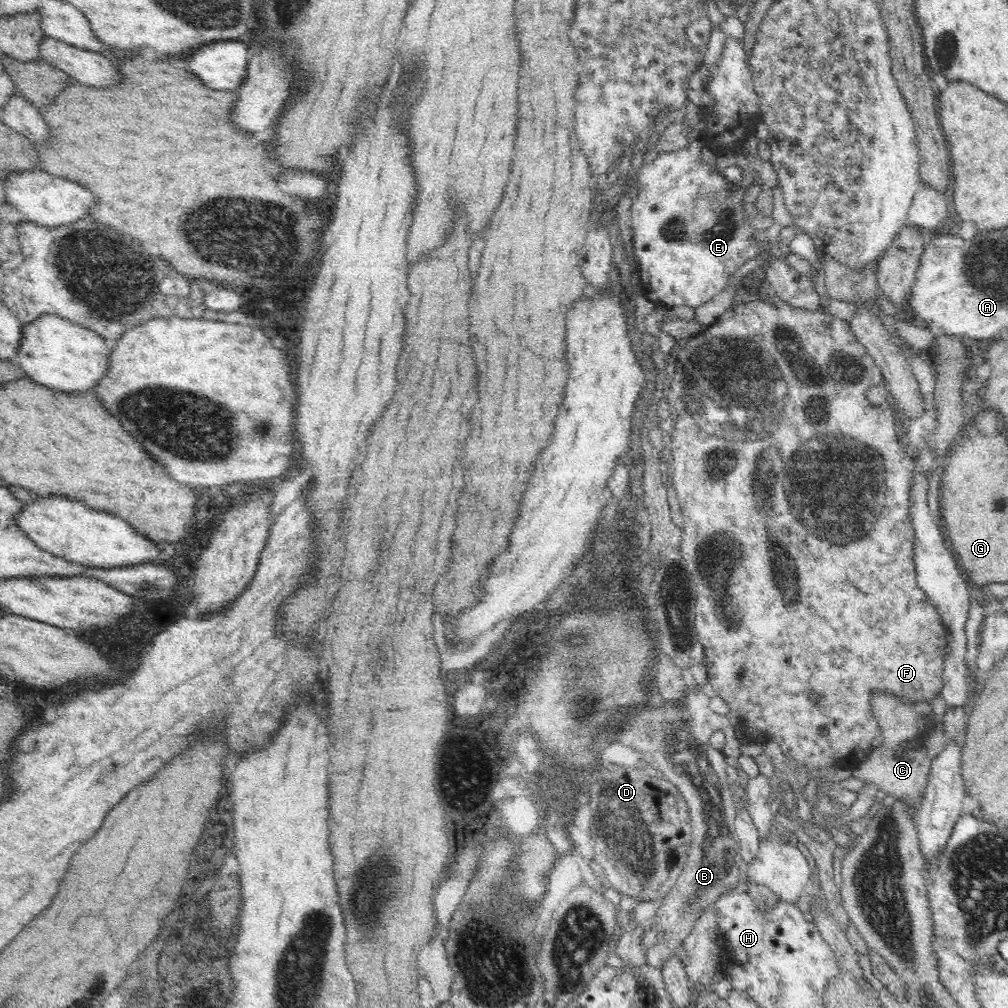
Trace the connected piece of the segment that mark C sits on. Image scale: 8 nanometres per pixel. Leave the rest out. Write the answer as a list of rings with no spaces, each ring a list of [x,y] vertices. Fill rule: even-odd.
[[[874,694],[872,714],[876,716],[876,720],[880,724],[884,740],[850,774],[864,780],[867,784],[876,785],[887,794],[908,803],[908,807],[912,807],[912,816],[915,816],[921,805],[931,762],[946,744],[944,734],[942,734],[942,716],[934,714],[930,704],[924,704],[924,702],[904,704],[904,700],[896,700],[890,694]],[[928,710],[930,710],[930,722],[932,722],[932,736],[930,736],[930,726],[926,720]],[[914,716],[916,718],[920,716],[920,726],[918,726],[918,722],[912,722],[912,720],[916,720]],[[924,722],[926,722],[926,726],[924,726]]]

